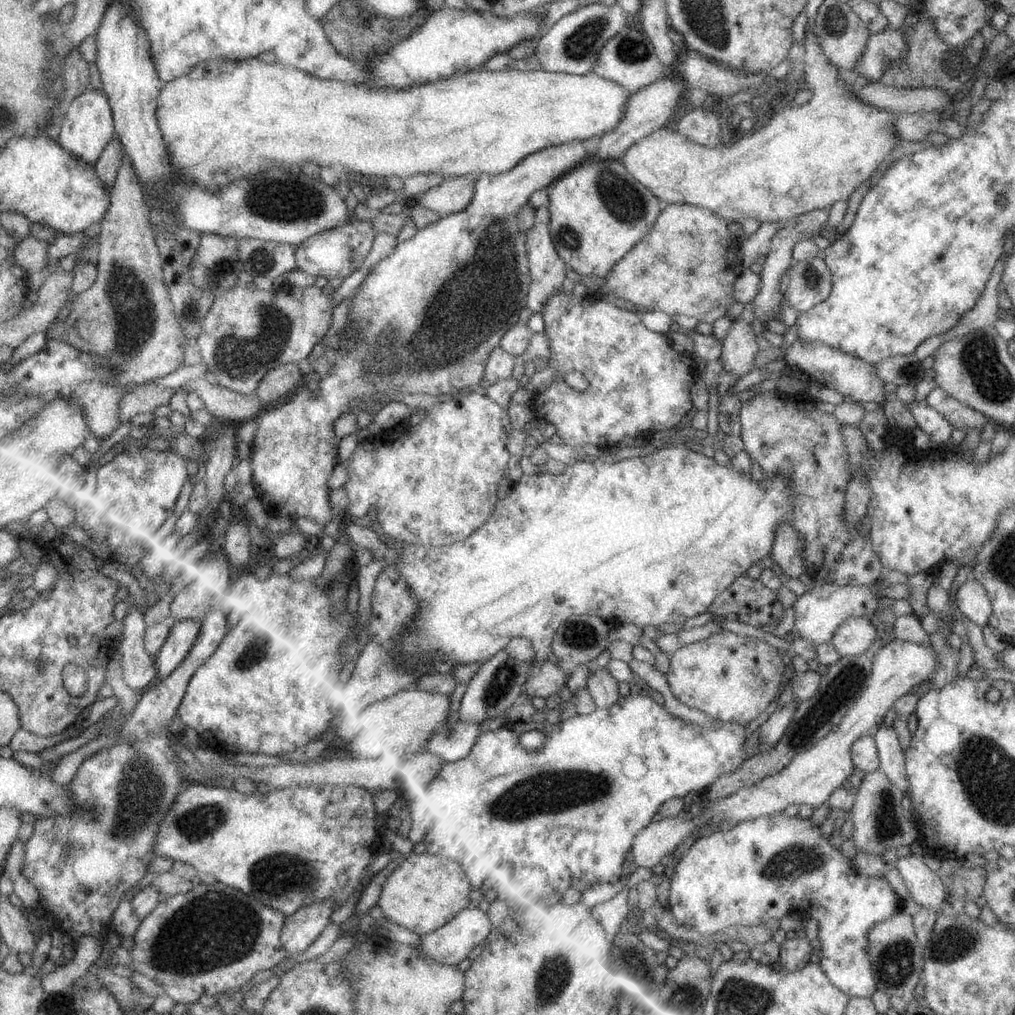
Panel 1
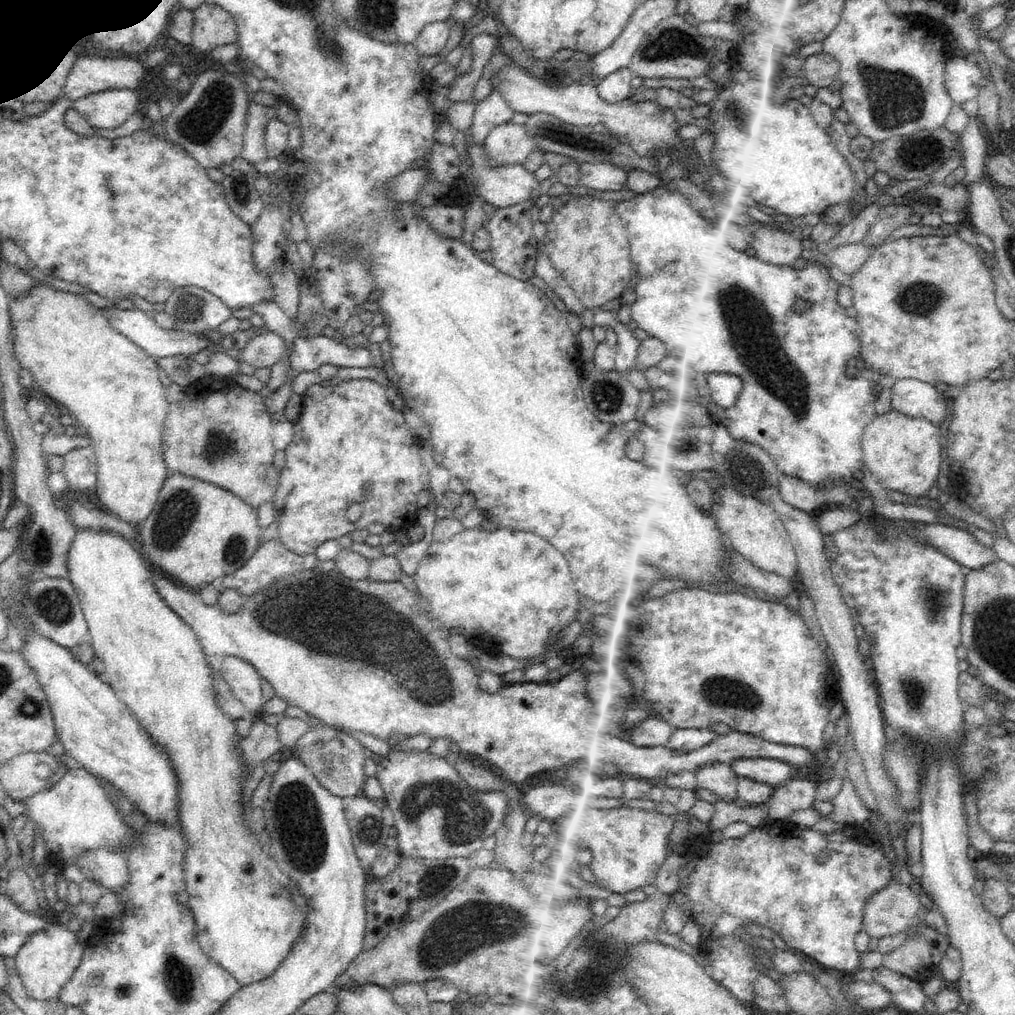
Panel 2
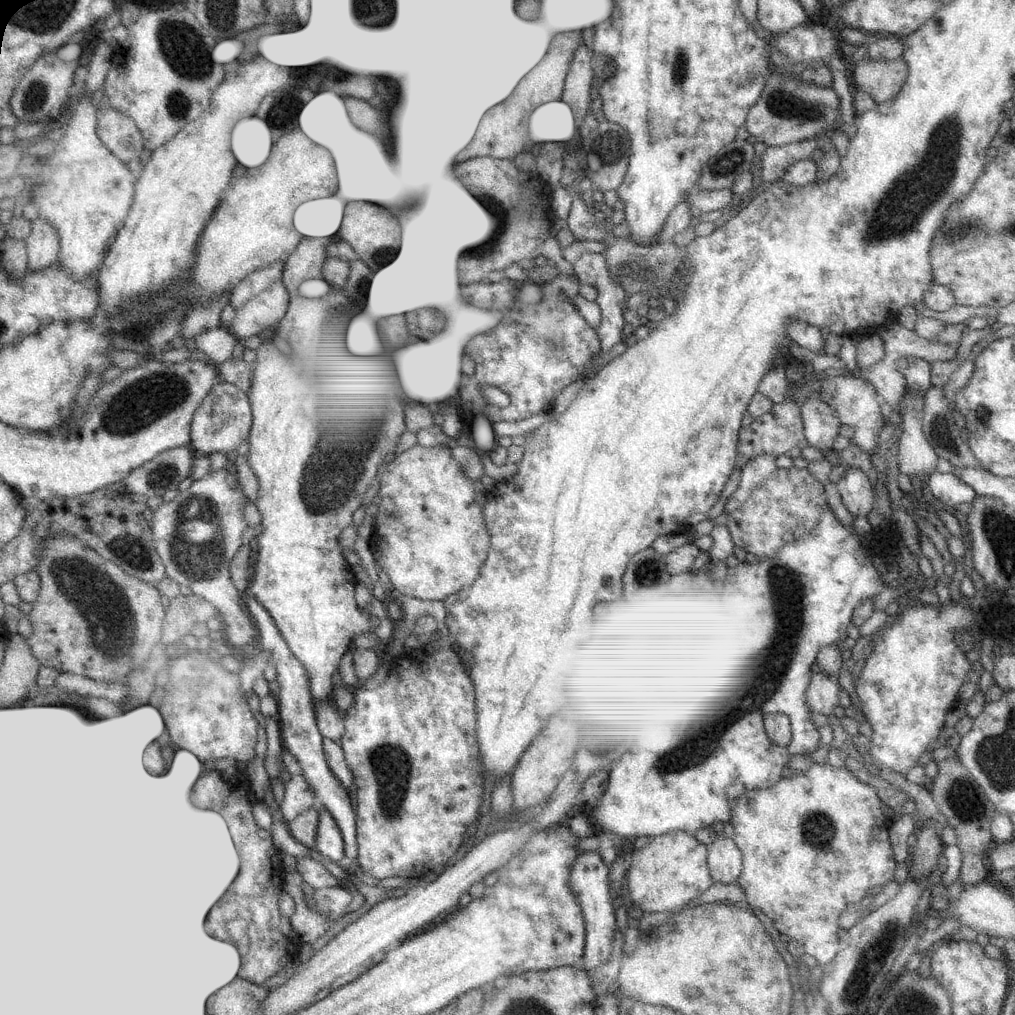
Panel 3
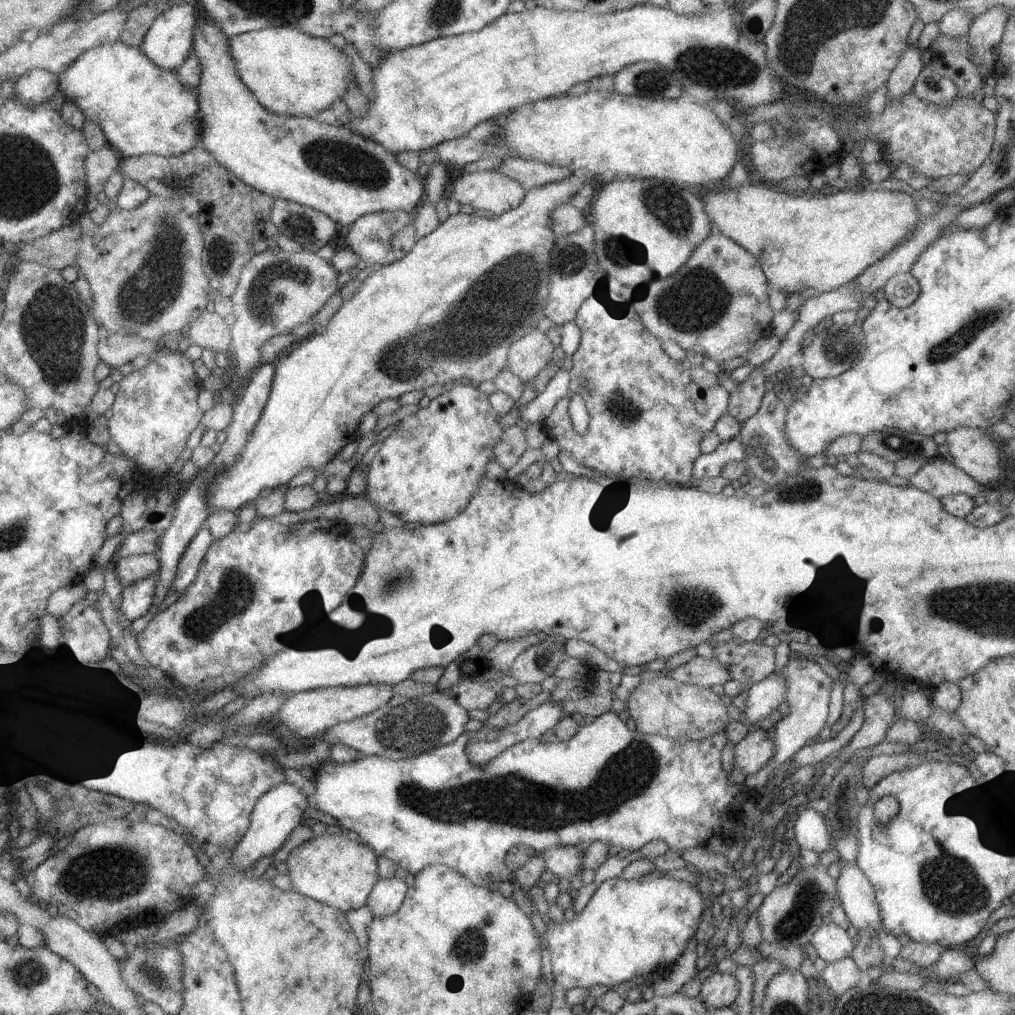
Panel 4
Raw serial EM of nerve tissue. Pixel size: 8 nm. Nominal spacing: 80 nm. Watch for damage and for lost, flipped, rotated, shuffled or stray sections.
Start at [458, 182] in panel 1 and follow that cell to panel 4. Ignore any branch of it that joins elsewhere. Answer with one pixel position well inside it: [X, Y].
[490, 191]

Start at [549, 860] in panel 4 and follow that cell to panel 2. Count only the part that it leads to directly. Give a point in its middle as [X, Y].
[776, 247]

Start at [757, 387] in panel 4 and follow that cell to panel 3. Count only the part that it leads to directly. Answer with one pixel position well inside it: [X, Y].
[593, 269]

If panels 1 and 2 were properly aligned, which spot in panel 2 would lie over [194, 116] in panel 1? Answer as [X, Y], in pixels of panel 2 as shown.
[255, 939]

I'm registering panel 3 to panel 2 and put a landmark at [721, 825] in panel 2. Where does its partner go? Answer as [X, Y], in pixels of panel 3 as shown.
[261, 806]

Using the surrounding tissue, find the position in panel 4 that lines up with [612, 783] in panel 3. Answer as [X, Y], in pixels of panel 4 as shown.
[369, 768]

